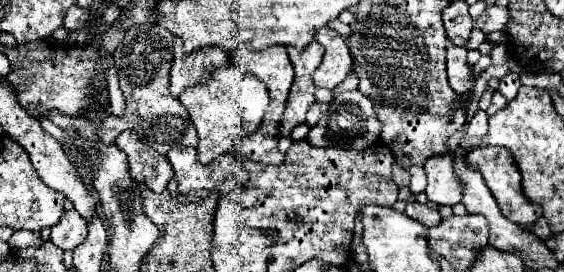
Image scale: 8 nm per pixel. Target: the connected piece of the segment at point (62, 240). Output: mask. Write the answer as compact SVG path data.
M75 209L65 211L59 225L51 229L51 241L65 251L73 251L85 237L87 237L87 223Z

